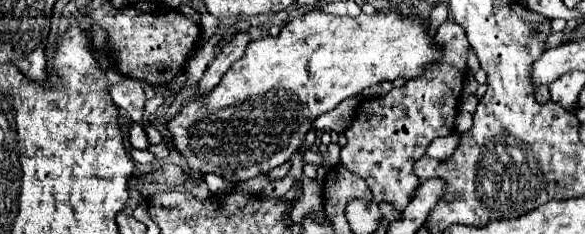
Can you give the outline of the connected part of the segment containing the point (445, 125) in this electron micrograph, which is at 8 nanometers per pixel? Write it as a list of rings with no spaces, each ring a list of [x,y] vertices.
[[[451,20],[443,22],[437,34],[443,42],[443,60],[429,64],[421,78],[393,88],[389,94],[363,100],[357,106],[359,110],[355,112],[351,126],[345,130],[347,146],[341,148],[341,164],[367,182],[377,202],[389,202],[397,210],[403,210],[409,204],[419,186],[413,164],[425,156],[431,140],[455,132],[457,100],[463,92],[467,74],[469,42],[463,28]]]

